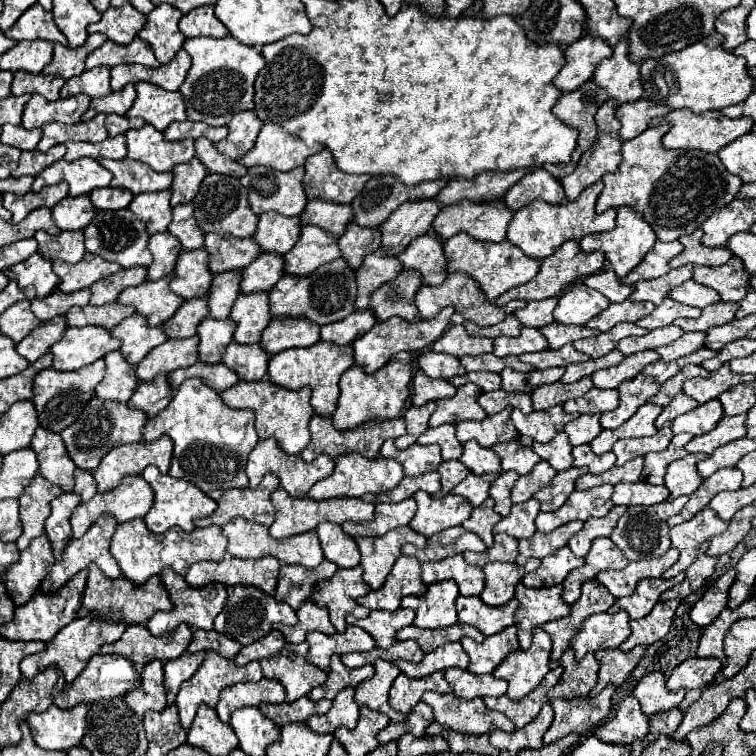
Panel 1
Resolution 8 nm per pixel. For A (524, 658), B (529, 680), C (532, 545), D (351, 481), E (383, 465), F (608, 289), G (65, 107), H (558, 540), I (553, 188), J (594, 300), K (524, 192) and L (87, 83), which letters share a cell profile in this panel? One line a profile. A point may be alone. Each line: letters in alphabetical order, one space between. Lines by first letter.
A B
C H
D E
F
G
I K
J
L

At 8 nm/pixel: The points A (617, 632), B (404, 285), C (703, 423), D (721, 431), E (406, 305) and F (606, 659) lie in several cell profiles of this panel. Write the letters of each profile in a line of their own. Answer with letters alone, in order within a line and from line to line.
A
B E
C
D
F

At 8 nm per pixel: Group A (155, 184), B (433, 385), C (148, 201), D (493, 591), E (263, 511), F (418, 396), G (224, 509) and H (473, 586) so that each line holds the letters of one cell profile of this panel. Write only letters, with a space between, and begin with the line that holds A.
A
B F
C
D
E G
H

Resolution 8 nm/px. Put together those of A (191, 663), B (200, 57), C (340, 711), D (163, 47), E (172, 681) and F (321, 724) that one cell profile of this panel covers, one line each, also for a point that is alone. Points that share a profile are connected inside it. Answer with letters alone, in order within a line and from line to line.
A E
B
C F
D

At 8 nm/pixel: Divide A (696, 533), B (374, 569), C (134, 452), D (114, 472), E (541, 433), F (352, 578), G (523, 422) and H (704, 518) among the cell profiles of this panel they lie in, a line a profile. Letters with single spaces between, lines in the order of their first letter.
A H
B
C D
E G
F

